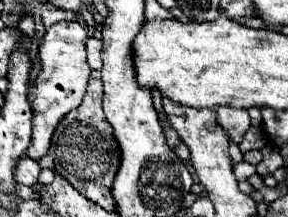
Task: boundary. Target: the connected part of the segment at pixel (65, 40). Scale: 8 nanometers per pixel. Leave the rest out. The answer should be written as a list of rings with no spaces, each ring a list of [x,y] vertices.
[[[58,21],[44,35],[44,43],[40,47],[42,67],[38,71],[38,77],[30,83],[28,89],[28,101],[34,111],[34,133],[32,133],[32,145],[26,151],[26,155],[34,161],[38,161],[48,153],[50,137],[58,121],[68,111],[76,109],[82,103],[90,75],[90,67],[86,63],[86,47],[84,47],[86,37],[88,31],[78,21]]]

